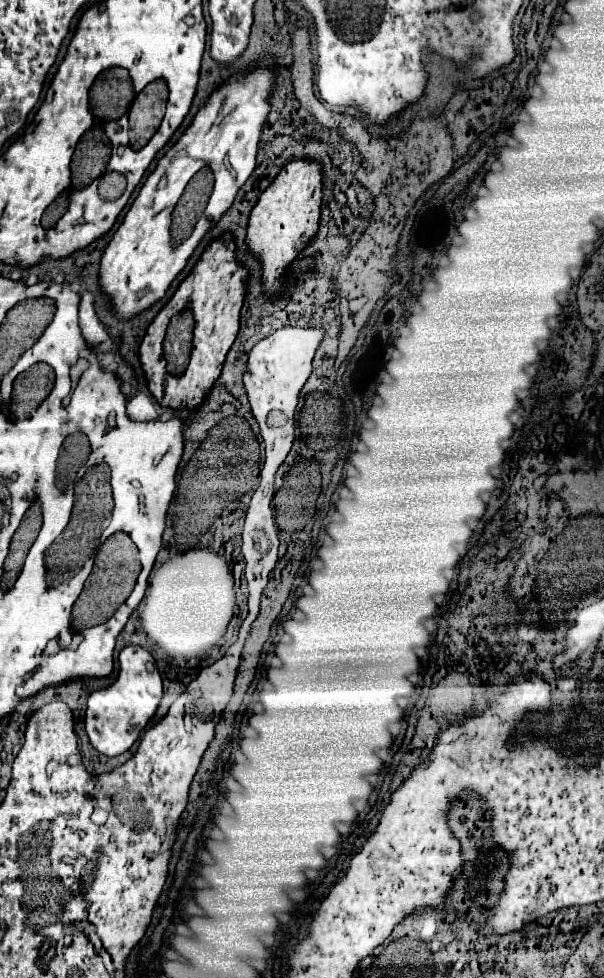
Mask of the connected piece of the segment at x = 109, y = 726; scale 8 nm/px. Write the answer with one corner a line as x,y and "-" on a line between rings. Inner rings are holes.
127,646
125,650
121,650
119,666
121,670
117,680
111,686
97,690
89,696
87,718
85,718
85,728
91,746
99,754
109,758
127,752
135,744
135,740
147,728
149,720
155,716
163,698
161,674
155,666
153,656
145,648

